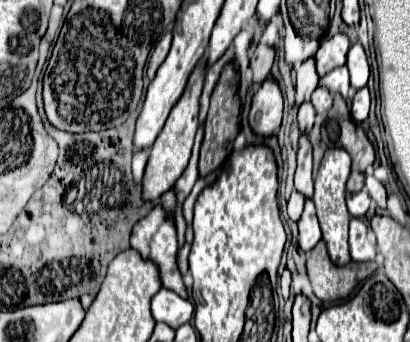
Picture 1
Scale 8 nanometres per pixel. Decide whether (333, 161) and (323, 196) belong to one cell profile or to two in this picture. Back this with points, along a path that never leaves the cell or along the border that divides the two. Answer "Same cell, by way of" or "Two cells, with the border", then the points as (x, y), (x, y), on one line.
Same cell, by way of (321, 178)

